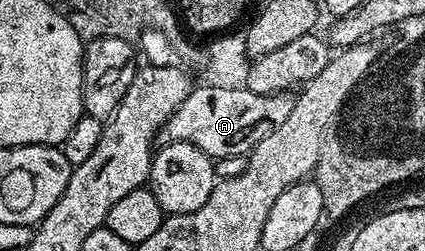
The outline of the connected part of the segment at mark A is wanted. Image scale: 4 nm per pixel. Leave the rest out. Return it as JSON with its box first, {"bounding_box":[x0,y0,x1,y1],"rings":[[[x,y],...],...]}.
{"bounding_box":[158,85,293,161],"rings":[[[196,85],[186,101],[174,109],[158,139],[161,144],[189,143],[202,149],[202,153],[206,153],[213,161],[244,157],[258,145],[258,141],[262,141],[262,137],[274,133],[274,129],[278,129],[278,125],[290,117],[293,102],[293,96],[288,93],[263,95],[249,91],[247,87],[218,89],[209,85]]]}

